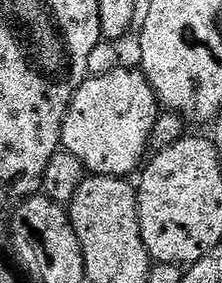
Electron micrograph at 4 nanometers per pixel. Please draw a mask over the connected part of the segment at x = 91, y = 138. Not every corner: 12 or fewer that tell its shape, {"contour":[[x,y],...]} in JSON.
{"contour":[[139,69],[89,77],[60,129],[89,175],[127,179],[161,110]]}

